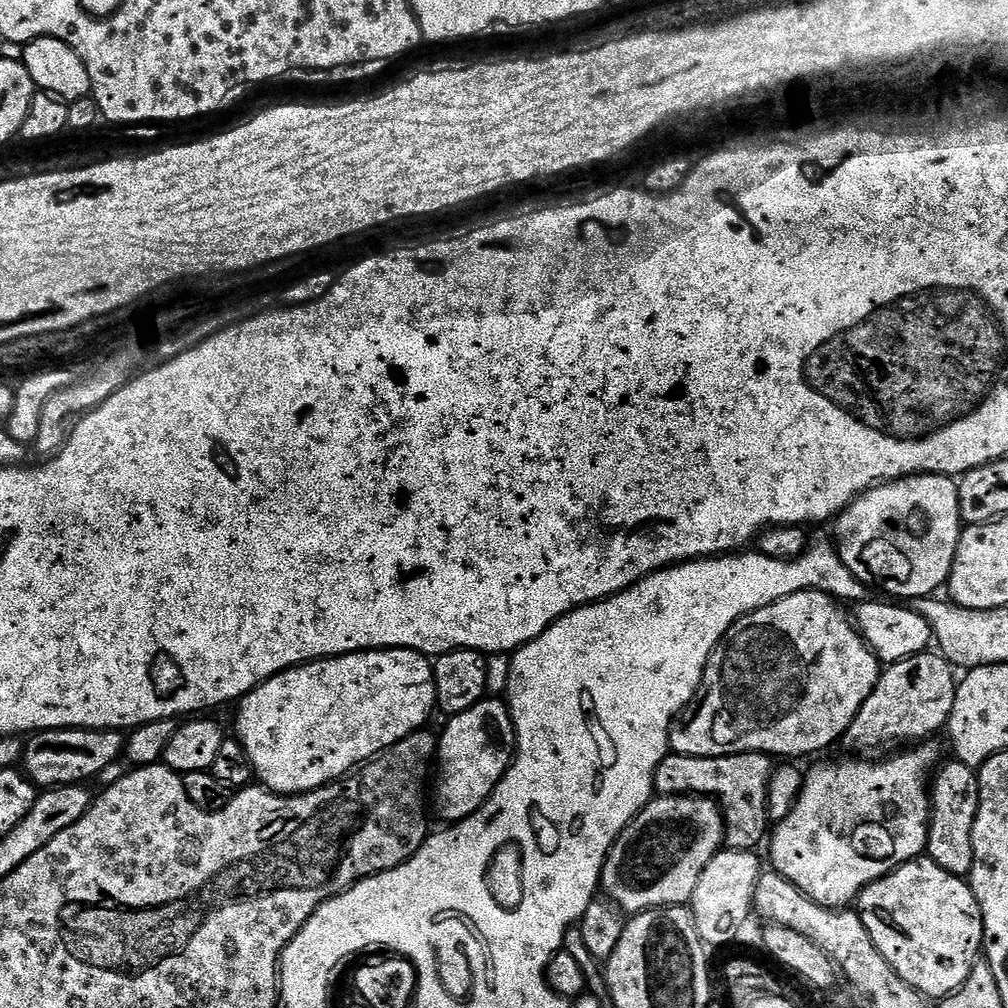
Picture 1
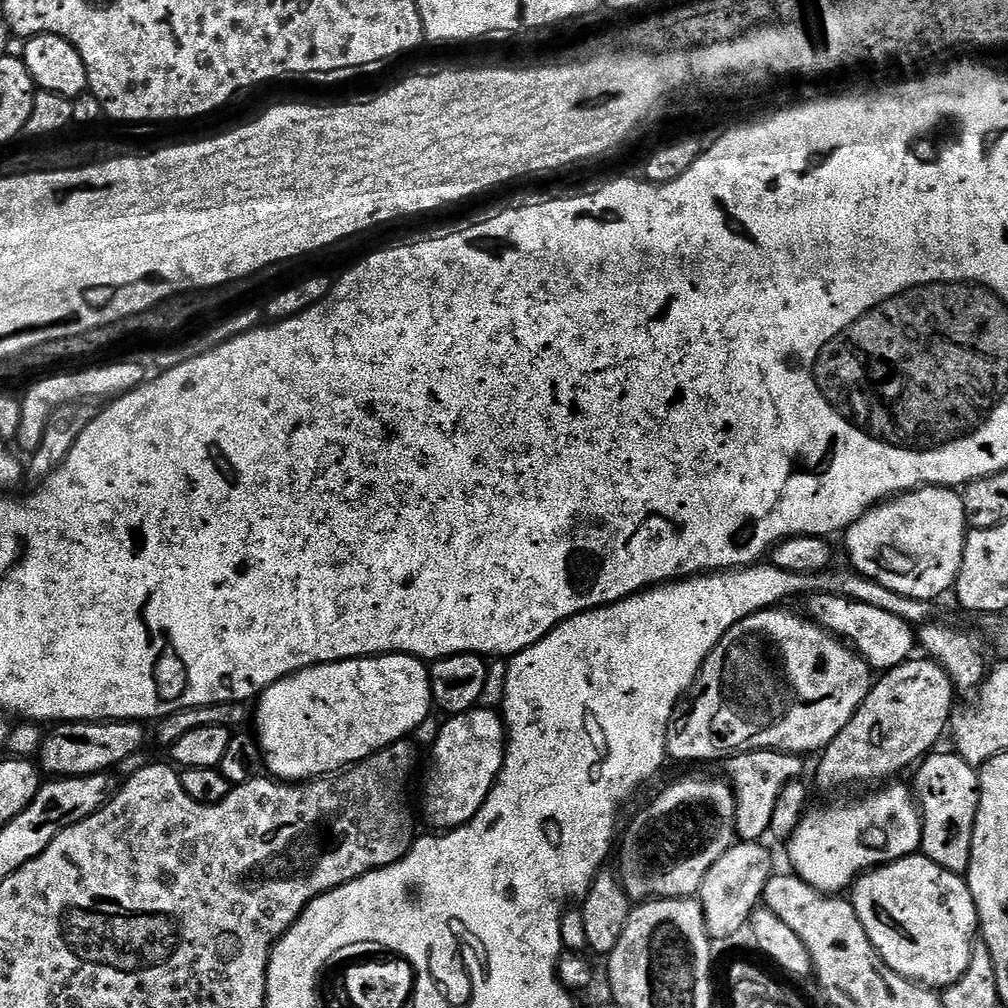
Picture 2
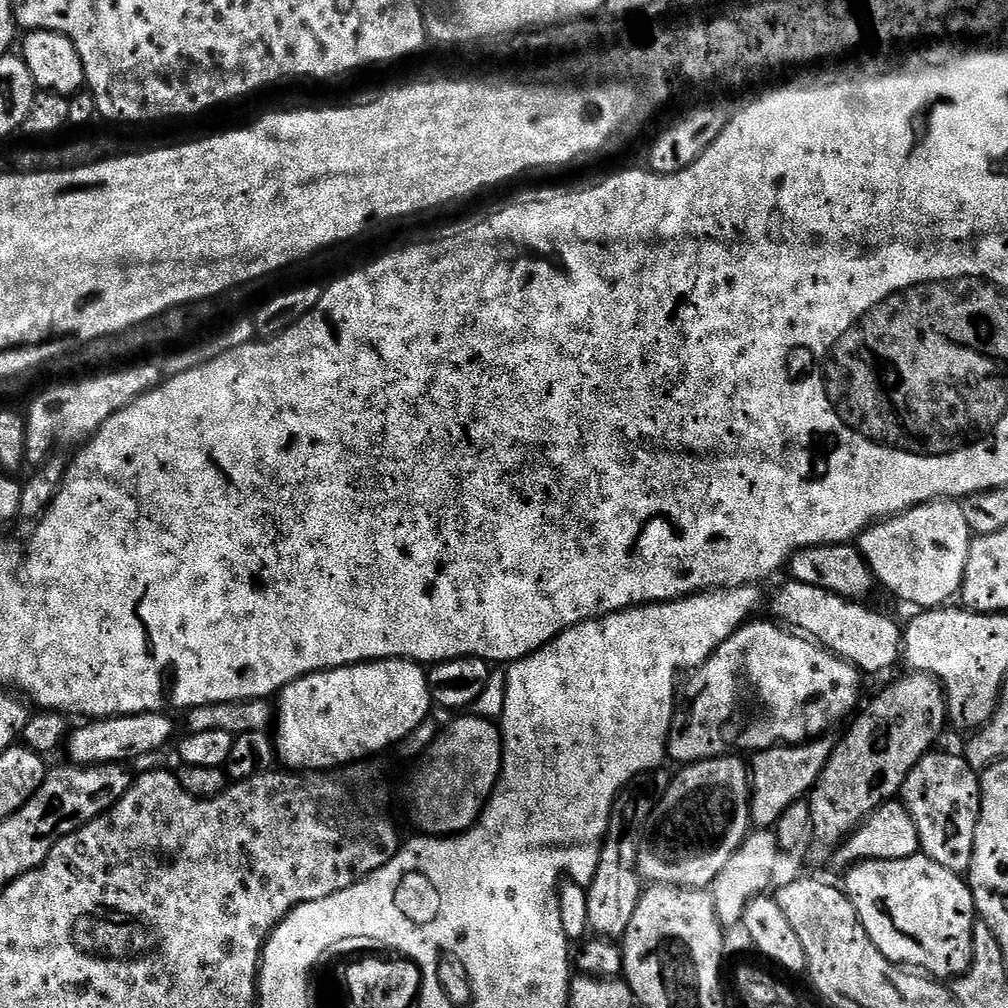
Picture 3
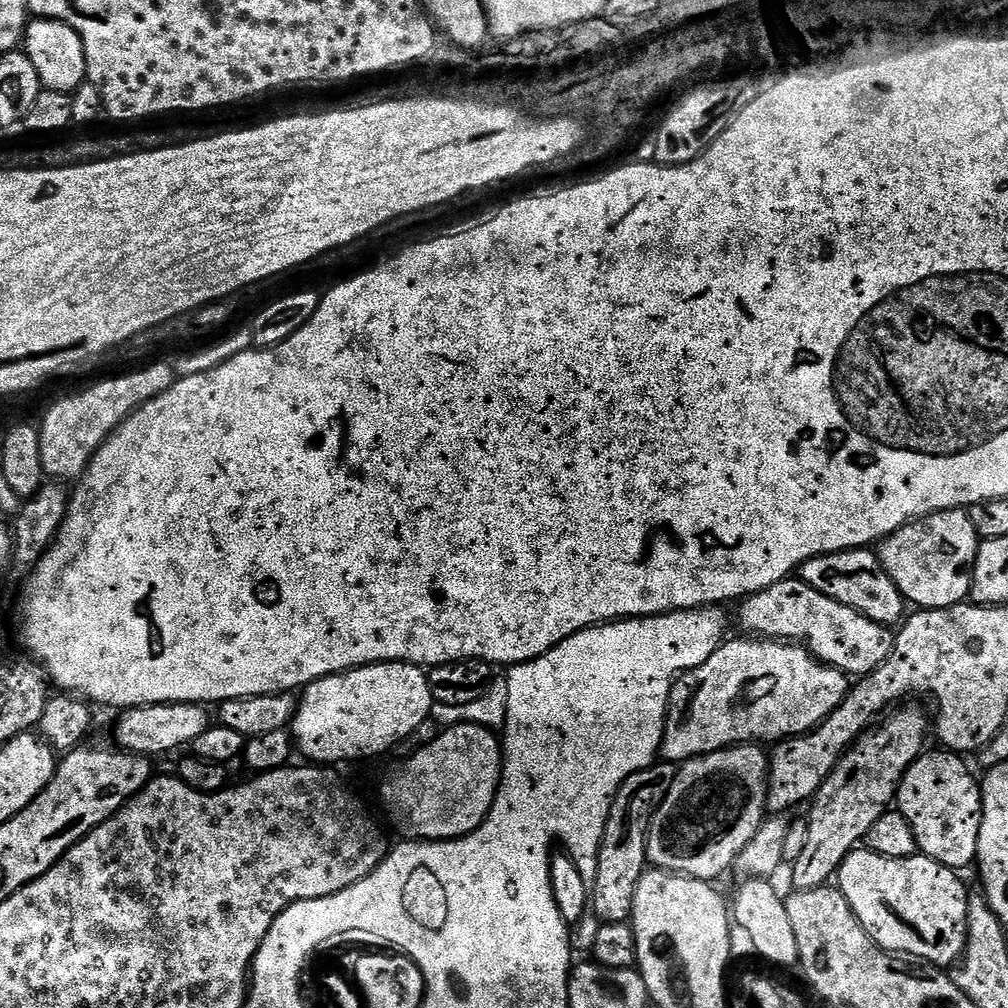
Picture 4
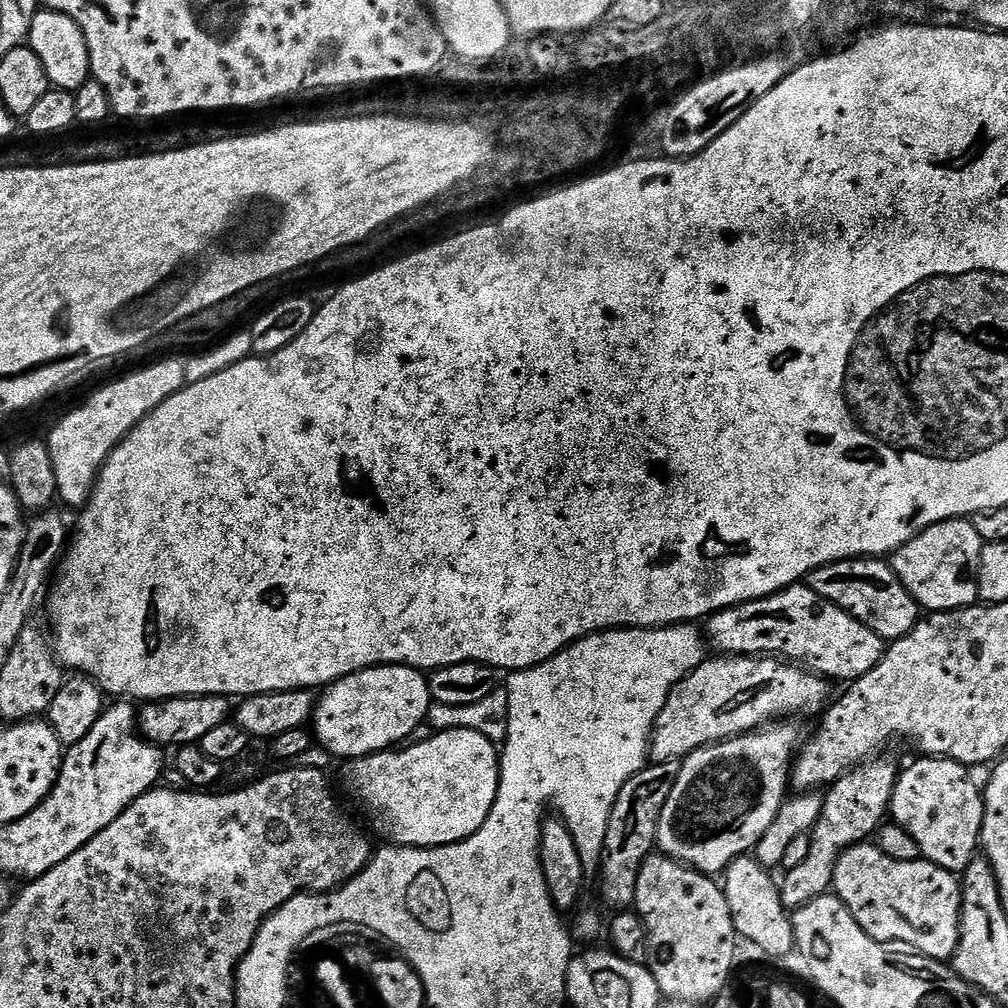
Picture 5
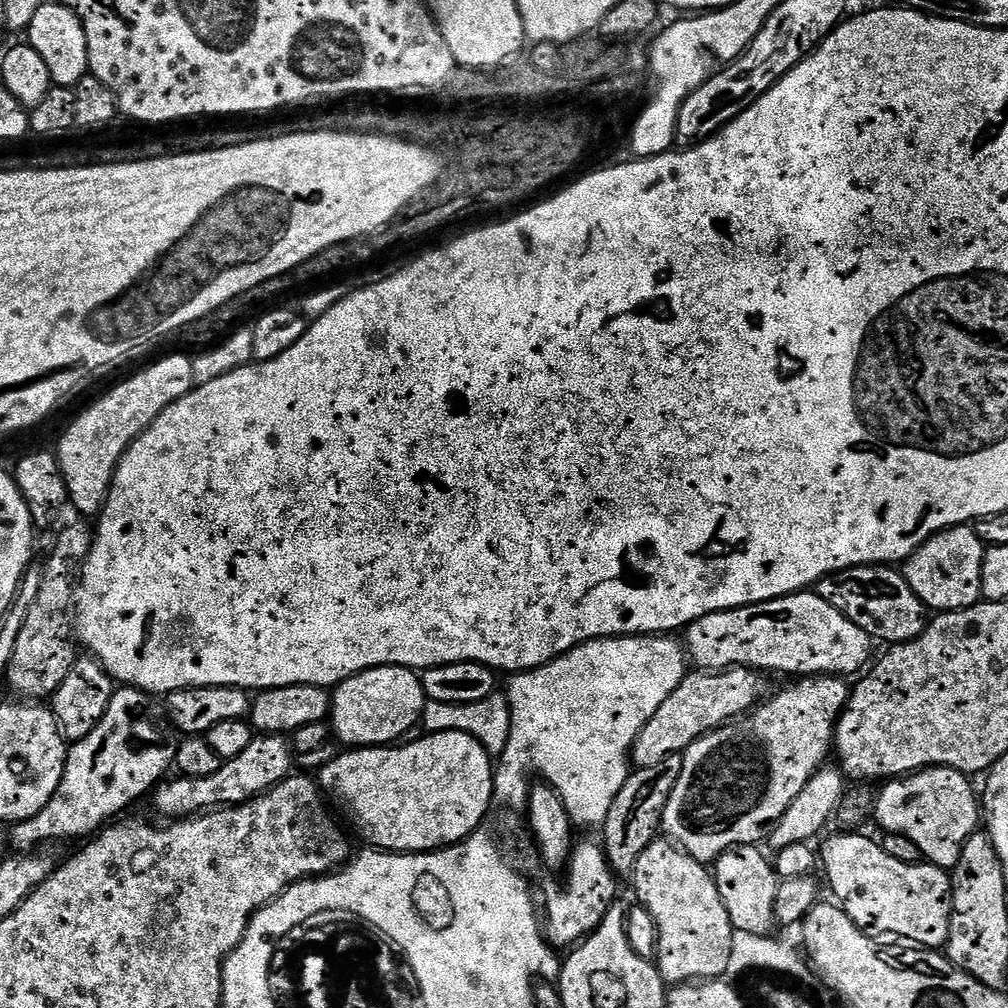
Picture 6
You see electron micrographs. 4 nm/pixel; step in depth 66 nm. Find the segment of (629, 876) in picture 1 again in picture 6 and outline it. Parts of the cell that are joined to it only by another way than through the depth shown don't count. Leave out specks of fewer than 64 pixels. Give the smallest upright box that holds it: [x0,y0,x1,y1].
[662,676,849,866]

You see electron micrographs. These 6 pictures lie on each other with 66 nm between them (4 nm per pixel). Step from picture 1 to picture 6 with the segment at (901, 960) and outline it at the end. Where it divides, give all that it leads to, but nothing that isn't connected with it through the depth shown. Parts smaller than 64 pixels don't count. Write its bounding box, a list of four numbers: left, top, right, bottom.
[818,836,952,950]

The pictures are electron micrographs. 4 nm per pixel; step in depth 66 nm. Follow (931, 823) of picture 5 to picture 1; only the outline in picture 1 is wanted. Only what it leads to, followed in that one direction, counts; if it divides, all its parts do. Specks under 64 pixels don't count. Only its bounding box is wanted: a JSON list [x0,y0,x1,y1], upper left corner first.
[926,763,980,877]

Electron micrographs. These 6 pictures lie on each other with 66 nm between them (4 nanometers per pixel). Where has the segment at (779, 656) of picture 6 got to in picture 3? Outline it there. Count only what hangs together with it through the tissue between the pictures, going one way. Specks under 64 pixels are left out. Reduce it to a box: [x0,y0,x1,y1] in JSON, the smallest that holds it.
[771,580,904,673]

